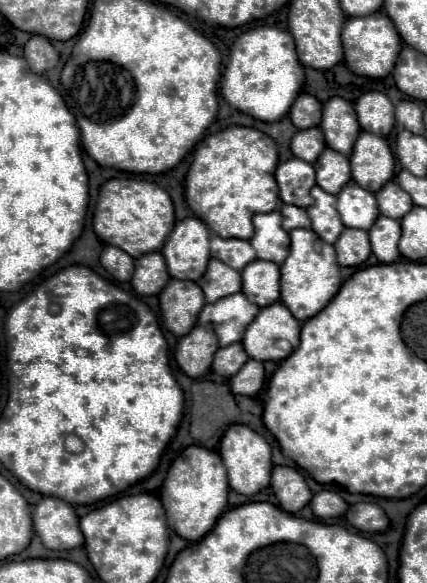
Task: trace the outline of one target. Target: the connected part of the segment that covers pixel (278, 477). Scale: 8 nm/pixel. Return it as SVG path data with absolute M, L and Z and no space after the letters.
M273 467L271 489L287 513L301 511L311 499L303 475L293 467Z

